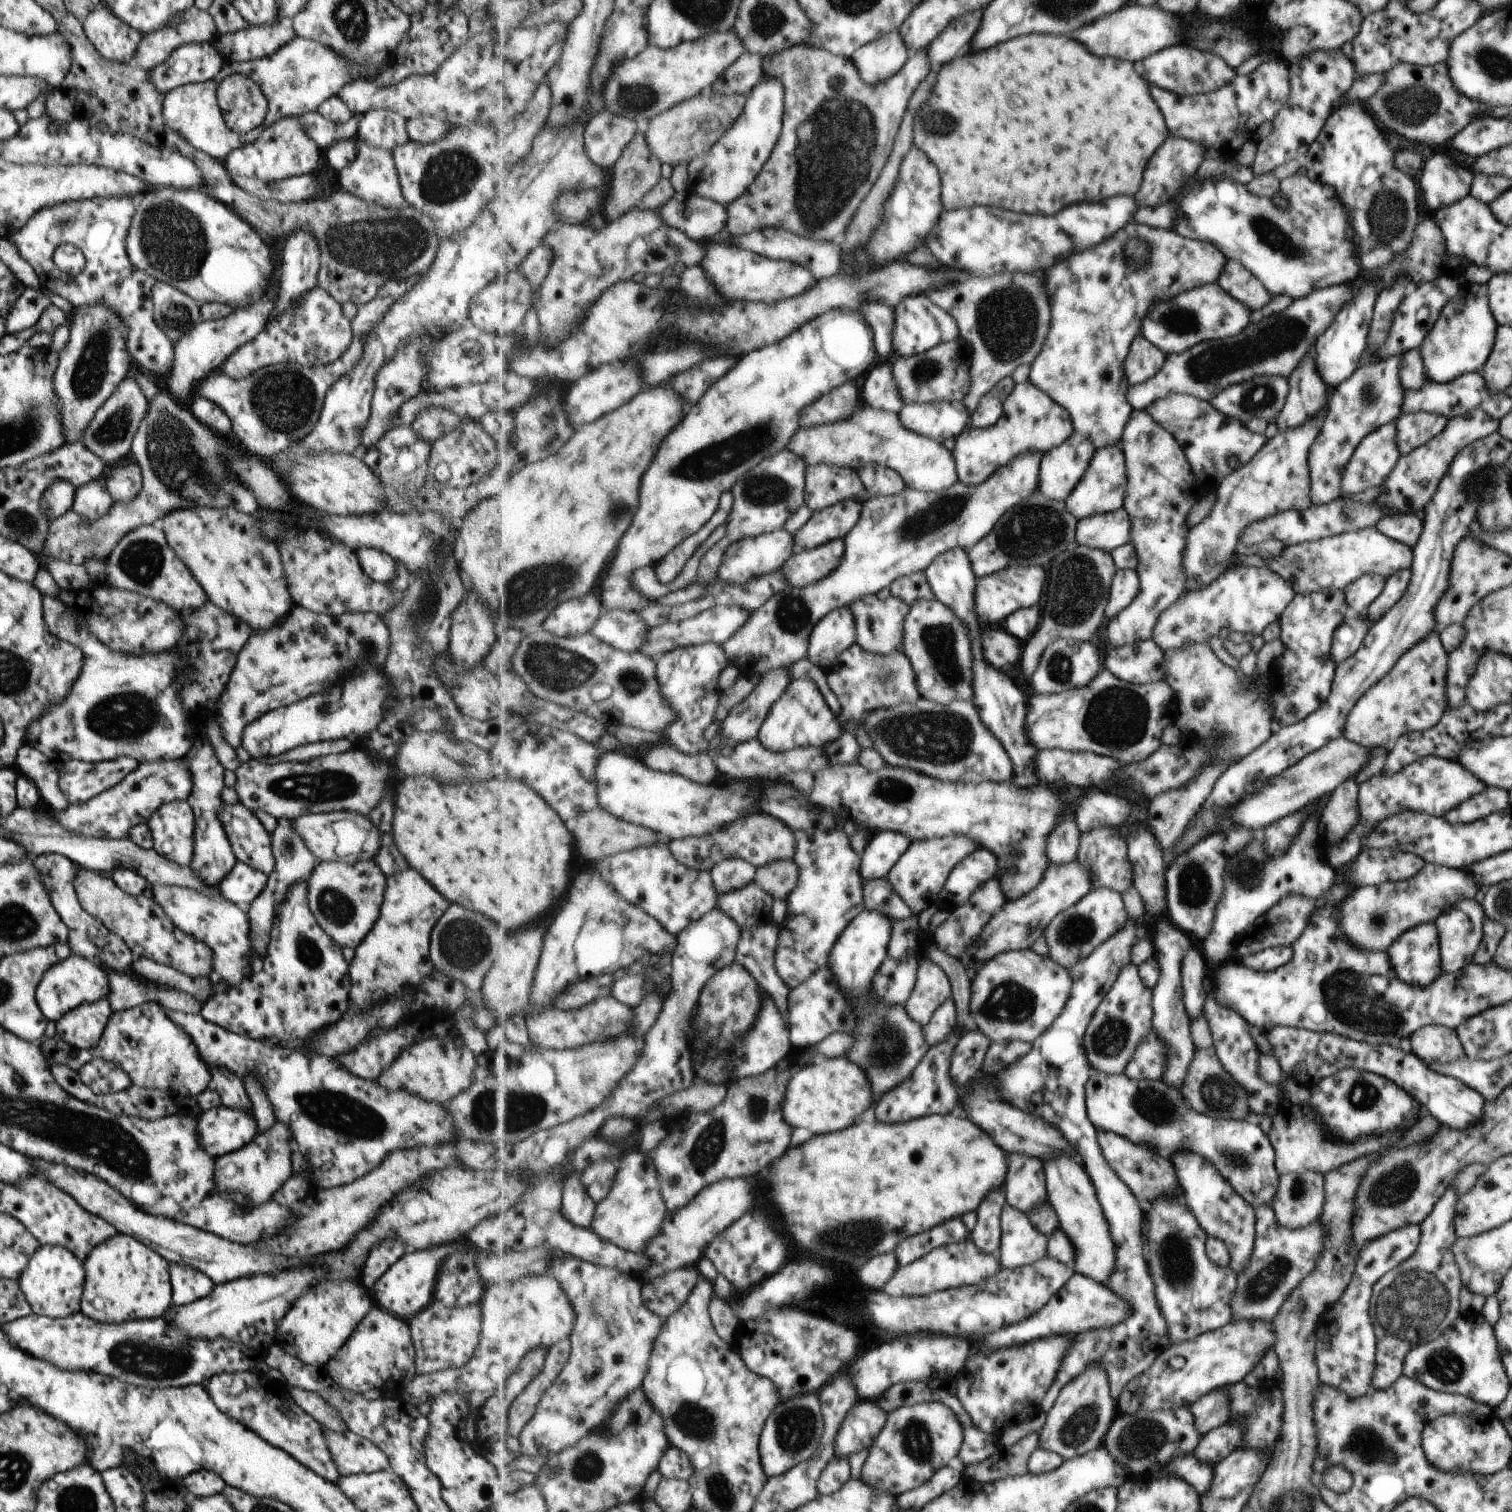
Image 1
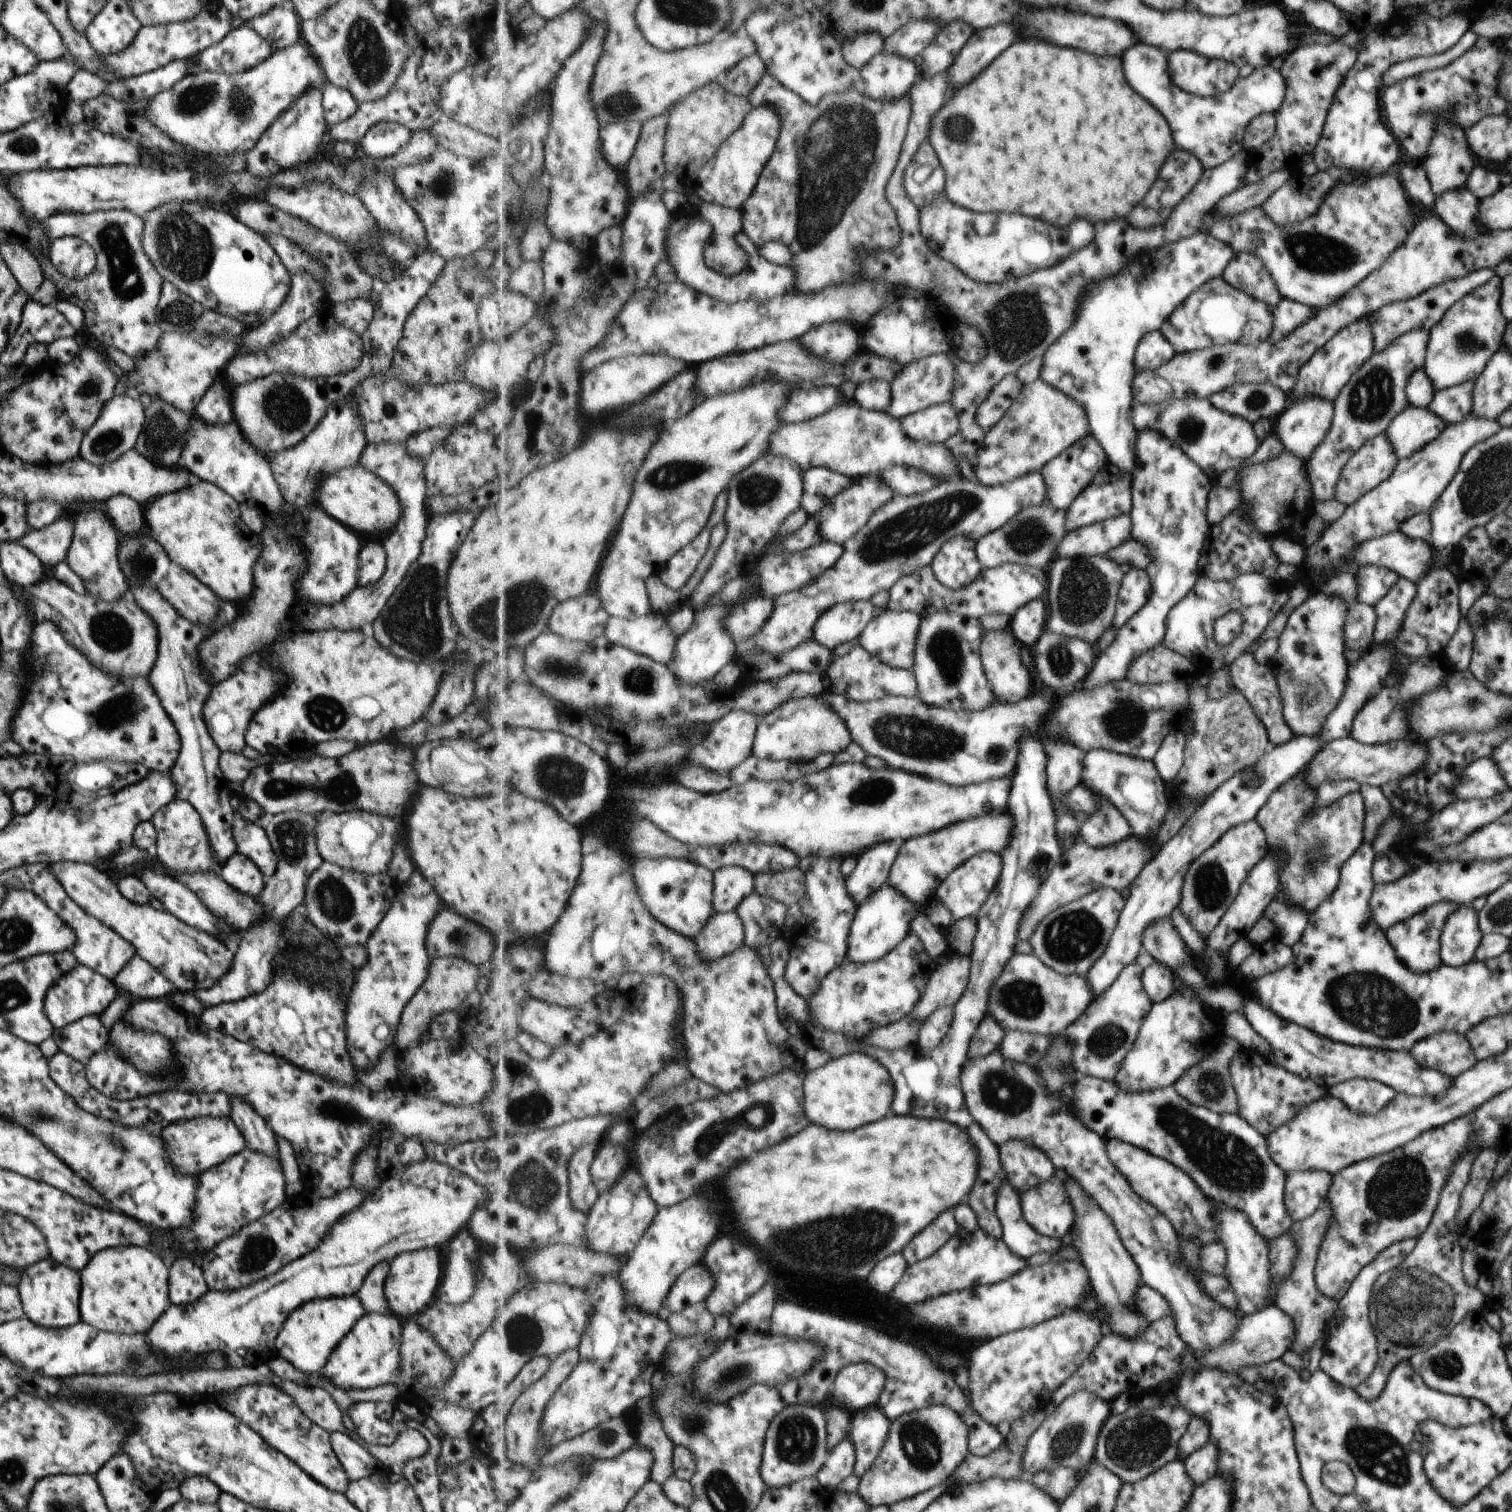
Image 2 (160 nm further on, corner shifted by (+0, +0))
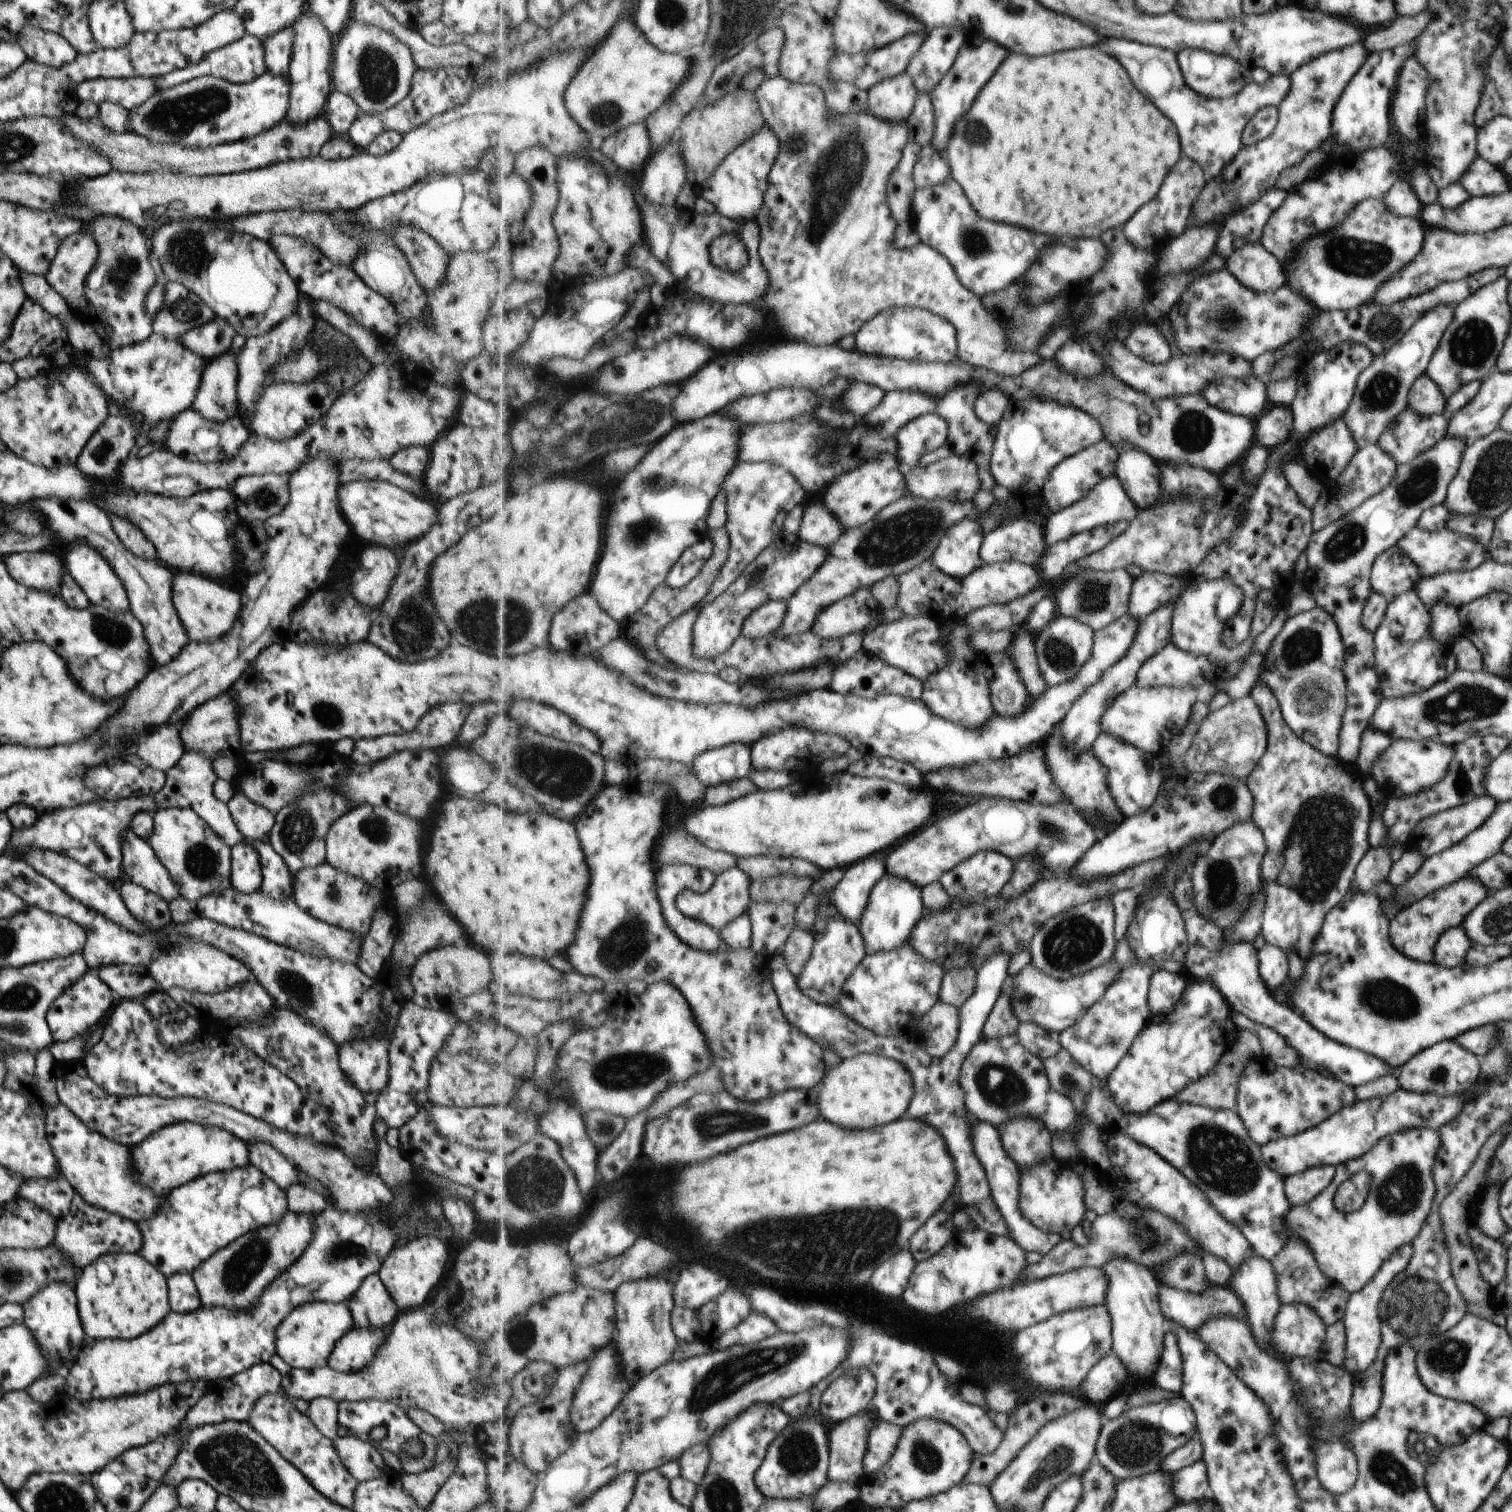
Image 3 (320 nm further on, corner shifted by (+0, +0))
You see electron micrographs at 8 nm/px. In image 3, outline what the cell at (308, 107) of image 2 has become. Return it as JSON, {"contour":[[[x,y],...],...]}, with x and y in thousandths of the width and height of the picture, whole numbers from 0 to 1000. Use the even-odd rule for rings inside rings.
{"contour":[[[201,5],[193,17],[193,30],[190,44],[192,61],[188,80],[200,81],[214,75],[216,65],[220,58],[218,56],[218,38],[220,38],[220,25],[212,13]]]}

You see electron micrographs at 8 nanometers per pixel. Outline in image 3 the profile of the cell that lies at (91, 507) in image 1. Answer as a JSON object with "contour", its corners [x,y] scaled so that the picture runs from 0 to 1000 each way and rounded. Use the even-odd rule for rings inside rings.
{"contour":[[[52,360],[44,366],[42,372],[43,378],[53,388],[60,400],[65,400],[73,405],[85,404],[80,384],[65,365]]]}

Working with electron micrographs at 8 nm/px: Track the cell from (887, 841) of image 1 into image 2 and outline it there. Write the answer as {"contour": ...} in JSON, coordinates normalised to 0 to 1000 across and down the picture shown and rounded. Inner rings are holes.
{"contour":[[[598,556],[583,558],[569,565],[566,575],[560,579],[561,589],[567,599],[589,582],[589,577]]]}

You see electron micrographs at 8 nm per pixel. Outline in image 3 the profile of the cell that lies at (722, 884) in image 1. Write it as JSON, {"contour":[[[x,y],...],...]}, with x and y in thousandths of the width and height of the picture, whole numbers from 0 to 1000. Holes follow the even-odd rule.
{"contour":[[[486,573],[481,576],[474,578],[472,587],[469,587],[468,590],[461,591],[458,589],[452,589],[448,593],[448,602],[454,607],[462,608],[462,610],[477,616],[495,602],[496,598],[498,597],[496,592],[497,583],[497,579],[495,579],[495,577],[489,573]]]}

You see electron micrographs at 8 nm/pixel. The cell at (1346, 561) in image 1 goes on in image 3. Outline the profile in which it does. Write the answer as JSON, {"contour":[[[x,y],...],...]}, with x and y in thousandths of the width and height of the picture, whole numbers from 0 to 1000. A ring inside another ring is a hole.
{"contour":[[[936,349],[930,353],[923,362],[925,362],[926,364],[928,364],[938,374],[938,382],[956,378],[965,378],[972,370],[973,370],[972,374],[978,374],[985,369],[983,362],[974,355],[958,351],[957,349],[948,352]]]}

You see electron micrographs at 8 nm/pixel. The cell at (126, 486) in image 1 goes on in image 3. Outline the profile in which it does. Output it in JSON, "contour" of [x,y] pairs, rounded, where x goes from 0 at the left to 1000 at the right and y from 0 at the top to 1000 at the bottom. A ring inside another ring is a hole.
{"contour":[[[72,341],[71,342],[79,358],[85,365],[87,365],[88,368],[99,372],[104,371],[102,361],[93,353],[93,351],[89,347],[76,341]]]}

